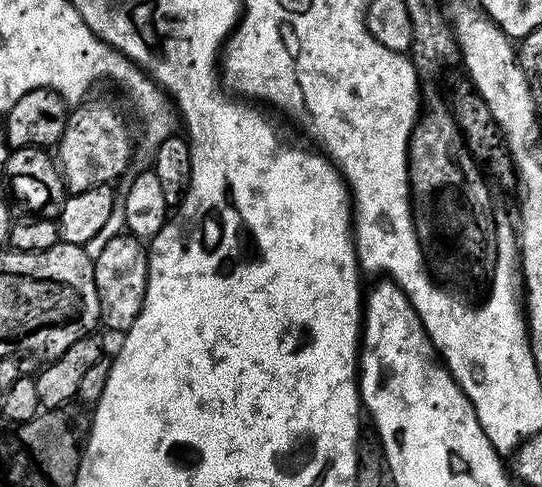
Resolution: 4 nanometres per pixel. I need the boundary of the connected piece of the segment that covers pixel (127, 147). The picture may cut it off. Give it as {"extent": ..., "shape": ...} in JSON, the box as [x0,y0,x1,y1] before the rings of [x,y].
{"extent":[57,98,131,193],"shape":[[[94,98],[70,109],[65,130],[59,133],[58,148],[57,163],[68,193],[115,182],[126,170],[127,159],[131,156],[131,140],[118,110],[109,101]]]}

